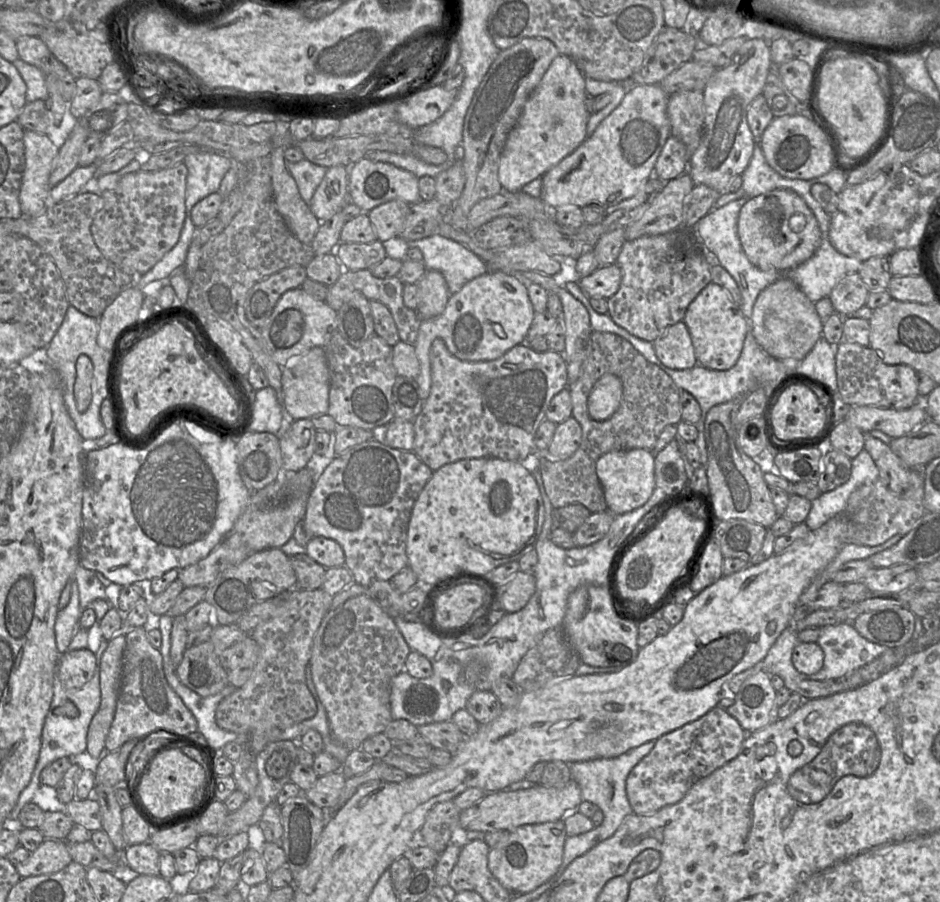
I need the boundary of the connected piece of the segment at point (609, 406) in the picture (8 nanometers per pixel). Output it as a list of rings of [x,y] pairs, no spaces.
[[[613,374],[603,375],[589,393],[587,408],[589,416],[596,421],[610,418],[622,399],[622,383]]]

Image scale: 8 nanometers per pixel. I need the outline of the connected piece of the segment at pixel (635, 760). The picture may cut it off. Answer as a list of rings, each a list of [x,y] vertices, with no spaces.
[[[651,740],[614,758],[600,758],[569,763],[574,780],[581,789],[582,799],[596,804],[604,814],[604,820],[591,831],[567,837],[564,854],[557,875],[561,874],[576,858],[582,856],[600,842],[610,838],[623,820],[633,813],[626,792],[626,780],[631,770],[653,749],[656,741]]]

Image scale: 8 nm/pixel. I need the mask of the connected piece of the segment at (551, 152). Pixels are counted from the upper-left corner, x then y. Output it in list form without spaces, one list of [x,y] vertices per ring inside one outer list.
[[[559,54],[551,62],[541,81],[534,89],[503,147],[498,168],[502,191],[515,193],[524,185],[542,177],[566,156],[571,154],[586,139],[586,128],[591,115],[584,106],[585,76],[570,57]]]

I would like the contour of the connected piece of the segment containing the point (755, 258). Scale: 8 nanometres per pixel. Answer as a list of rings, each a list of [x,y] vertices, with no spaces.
[[[776,189],[747,200],[738,218],[738,235],[750,262],[763,271],[788,271],[810,259],[821,244],[818,221],[790,189]]]

